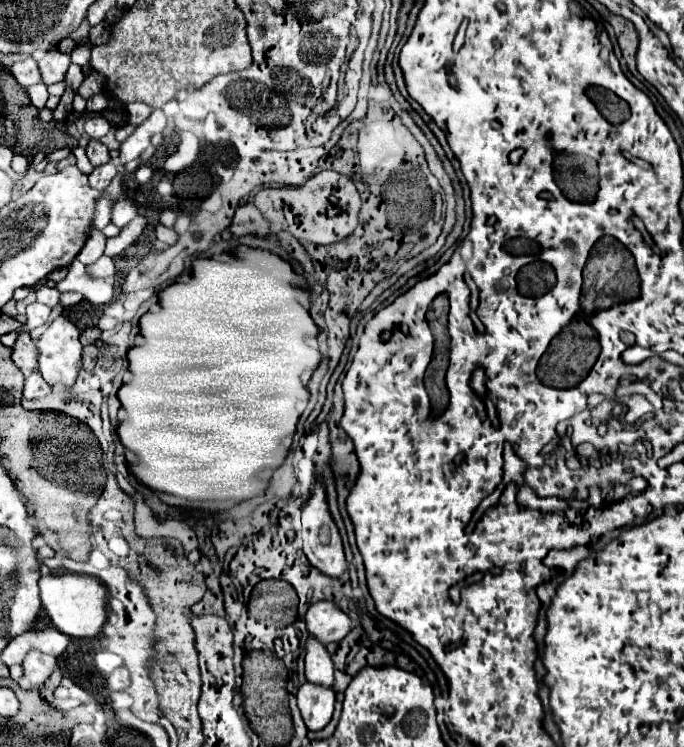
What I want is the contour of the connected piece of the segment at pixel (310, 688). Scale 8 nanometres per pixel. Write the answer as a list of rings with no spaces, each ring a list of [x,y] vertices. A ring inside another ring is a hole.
[[[304,682],[298,690],[298,708],[308,730],[322,730],[334,712],[336,692],[330,686]]]

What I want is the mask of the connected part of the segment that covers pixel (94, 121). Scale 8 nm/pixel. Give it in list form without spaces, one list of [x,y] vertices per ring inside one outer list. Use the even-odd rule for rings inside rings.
[[[92,116],[92,118],[88,118],[86,120],[86,124],[84,124],[84,130],[86,130],[86,134],[90,136],[90,138],[102,138],[102,136],[106,136],[108,132],[110,132],[110,122],[106,120],[106,118],[102,118],[102,116]]]

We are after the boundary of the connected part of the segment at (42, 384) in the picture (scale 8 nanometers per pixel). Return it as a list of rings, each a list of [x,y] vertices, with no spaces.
[[[32,370],[26,374],[26,380],[24,380],[24,396],[26,398],[40,398],[50,392],[52,392],[50,384],[42,378],[42,374],[38,370]]]

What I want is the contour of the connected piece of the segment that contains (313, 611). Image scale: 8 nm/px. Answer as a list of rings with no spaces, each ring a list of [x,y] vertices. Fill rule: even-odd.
[[[320,600],[312,604],[306,612],[306,628],[322,644],[330,644],[342,640],[354,628],[354,622],[334,602]]]

